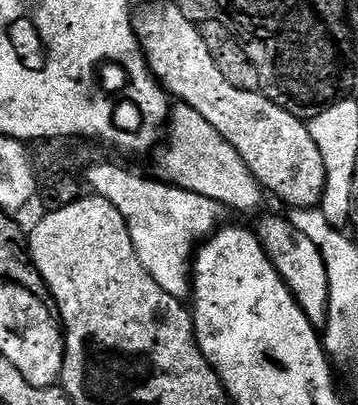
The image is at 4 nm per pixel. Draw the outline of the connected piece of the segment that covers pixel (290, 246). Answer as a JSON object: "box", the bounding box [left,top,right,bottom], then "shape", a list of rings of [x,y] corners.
{"box":[258,216,328,326],"shape":[[[287,216],[262,218],[258,236],[270,263],[274,263],[278,275],[290,287],[302,311],[313,325],[323,326],[328,319],[328,276],[326,263],[322,263],[322,251],[318,251],[318,247],[314,247],[314,243],[310,243],[310,239],[306,239],[306,235],[298,231]]]}

